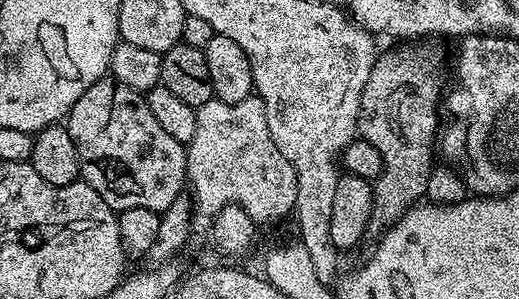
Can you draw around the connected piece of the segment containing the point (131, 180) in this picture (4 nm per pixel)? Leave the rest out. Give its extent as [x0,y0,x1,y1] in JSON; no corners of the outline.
[66,78,185,214]

